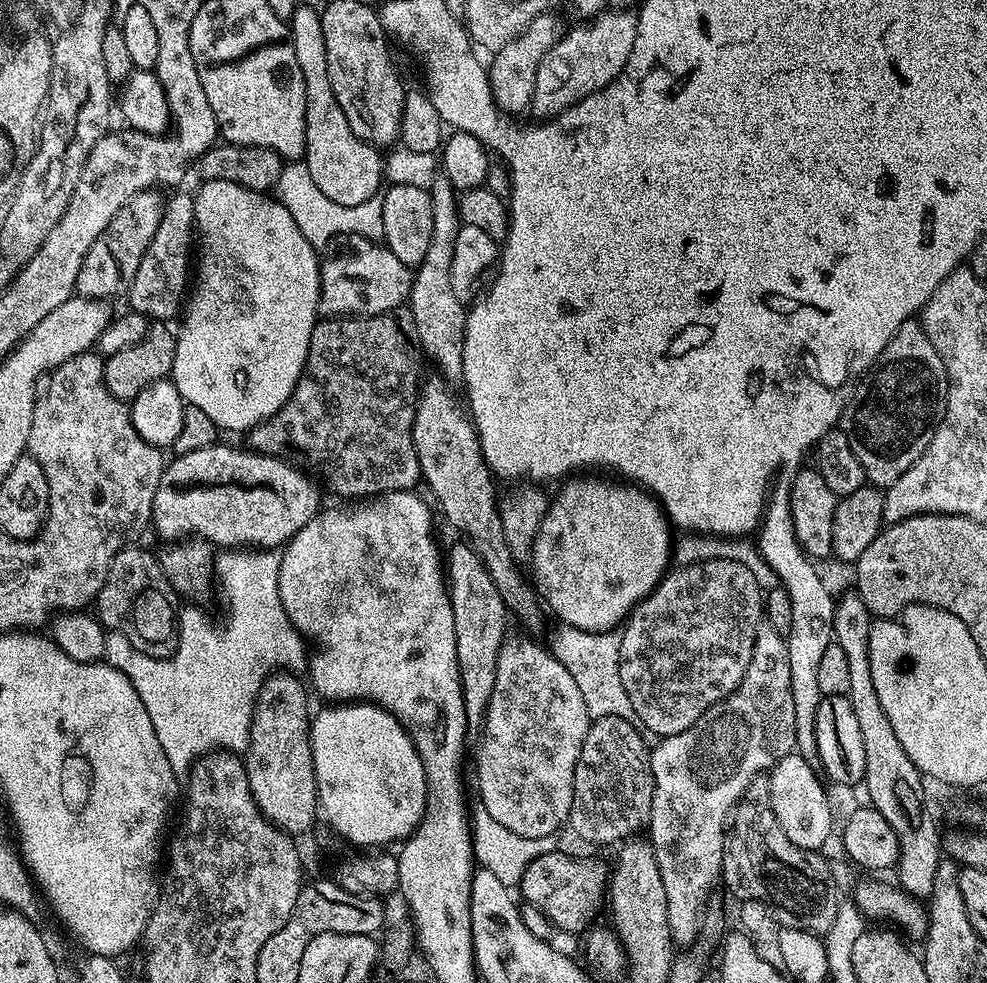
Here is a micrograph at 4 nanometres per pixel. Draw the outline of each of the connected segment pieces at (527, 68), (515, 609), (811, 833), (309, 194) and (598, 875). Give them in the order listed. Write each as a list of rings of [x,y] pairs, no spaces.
[[[551,11],[538,14],[538,18],[534,18],[534,22],[530,22],[530,26],[526,26],[526,30],[522,30],[522,34],[518,34],[518,38],[514,38],[510,42],[506,42],[506,46],[495,49],[492,65],[487,65],[488,81],[490,82],[490,90],[492,98],[496,101],[496,105],[500,107],[500,111],[505,114],[517,114],[529,107],[532,103],[532,95],[534,94],[534,78],[538,78],[538,62],[542,62],[542,58],[546,58],[546,54],[560,40],[566,31],[566,24],[563,24],[558,17],[552,16]]]
[[[439,374],[425,375],[418,388],[412,441],[418,454],[423,483],[428,483],[428,488],[432,491],[433,498],[440,503],[445,518],[458,531],[469,536],[465,537],[482,558],[484,569],[490,574],[490,578],[494,578],[494,586],[498,586],[498,594],[502,594],[502,602],[508,607],[509,613],[515,619],[517,616],[521,620],[525,633],[536,634],[532,632],[540,632],[544,628],[545,613],[542,611],[541,601],[525,573],[523,576],[516,569],[519,568],[518,562],[513,559],[504,541],[498,496],[492,493],[494,480],[480,455],[476,429],[462,408],[460,413],[451,390],[444,384],[448,385],[445,377]]]
[[[794,750],[777,760],[767,773],[767,777],[768,801],[774,810],[778,826],[782,826],[782,834],[786,834],[790,842],[815,852],[823,849],[823,844],[832,832],[832,804],[828,801],[828,794],[816,778],[812,767],[805,756]]]
[[[303,162],[285,163],[282,174],[278,174],[276,179],[274,196],[282,206],[286,206],[286,210],[290,210],[290,218],[298,222],[298,230],[302,230],[302,238],[306,238],[306,242],[310,242],[310,246],[317,250],[323,250],[328,240],[334,239],[335,236],[364,236],[360,238],[368,242],[376,242],[384,235],[382,199],[379,195],[372,196],[358,206],[342,206],[326,198],[326,194],[318,190],[314,178],[310,178],[308,165]]]
[[[547,850],[530,861],[518,877],[518,889],[524,895],[523,899],[537,907],[553,929],[574,933],[579,933],[589,923],[587,920],[599,910],[600,903],[605,903],[609,883],[607,863],[603,864],[592,856],[567,856],[564,852],[553,850]]]

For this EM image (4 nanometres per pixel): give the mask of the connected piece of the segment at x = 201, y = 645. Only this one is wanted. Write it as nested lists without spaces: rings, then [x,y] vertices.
[[[224,550],[215,557],[214,576],[218,581],[218,592],[224,595],[224,621],[219,624],[216,620],[211,620],[200,606],[188,606],[188,609],[181,611],[178,616],[178,639],[176,651],[170,656],[151,656],[142,650],[134,647],[121,632],[109,631],[104,638],[104,656],[107,663],[113,664],[138,690],[138,698],[142,698],[142,706],[146,706],[146,714],[150,714],[150,722],[154,722],[154,734],[158,734],[158,742],[162,742],[162,750],[170,762],[170,766],[178,774],[189,771],[190,765],[199,760],[206,752],[213,750],[227,750],[237,754],[243,753],[248,747],[248,731],[252,725],[252,715],[256,705],[256,696],[260,692],[260,687],[265,680],[277,670],[287,670],[293,674],[300,674],[306,668],[306,641],[301,636],[300,631],[290,622],[286,610],[282,606],[282,598],[279,597],[278,576],[279,576],[280,557],[272,550]]]

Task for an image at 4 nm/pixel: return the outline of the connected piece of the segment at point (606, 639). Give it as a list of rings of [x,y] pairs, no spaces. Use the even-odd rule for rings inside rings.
[[[557,625],[548,649],[552,656],[574,677],[578,690],[591,719],[608,715],[626,716],[629,709],[629,696],[622,686],[620,672],[621,631],[610,629],[604,632],[582,631],[578,627]]]

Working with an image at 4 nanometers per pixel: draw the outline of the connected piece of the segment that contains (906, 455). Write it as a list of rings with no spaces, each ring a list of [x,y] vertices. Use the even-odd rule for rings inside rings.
[[[919,319],[902,322],[894,338],[890,338],[886,350],[878,354],[872,367],[864,373],[840,415],[839,431],[846,434],[850,450],[862,466],[865,481],[881,490],[887,490],[894,482],[898,482],[898,478],[902,478],[902,474],[906,474],[906,470],[918,462],[922,450],[930,446],[930,438],[934,438],[934,430],[940,425],[947,405],[948,376],[944,373],[942,358],[938,358],[938,350],[934,350],[930,338],[926,338]]]

